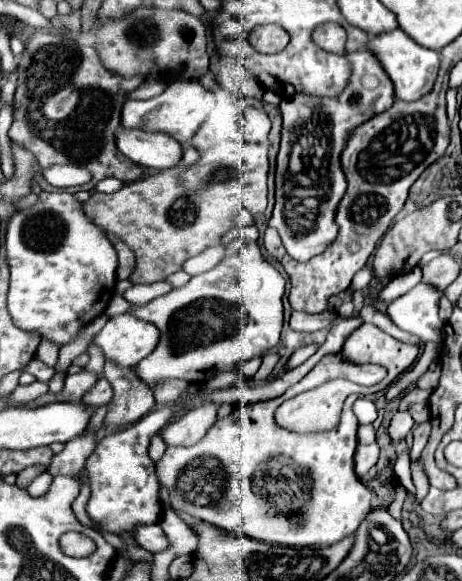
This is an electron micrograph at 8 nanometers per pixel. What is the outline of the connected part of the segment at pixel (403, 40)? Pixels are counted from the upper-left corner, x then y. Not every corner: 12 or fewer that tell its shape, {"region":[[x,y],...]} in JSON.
{"region":[[401,29],[371,37],[397,99],[433,89],[439,53]]}

